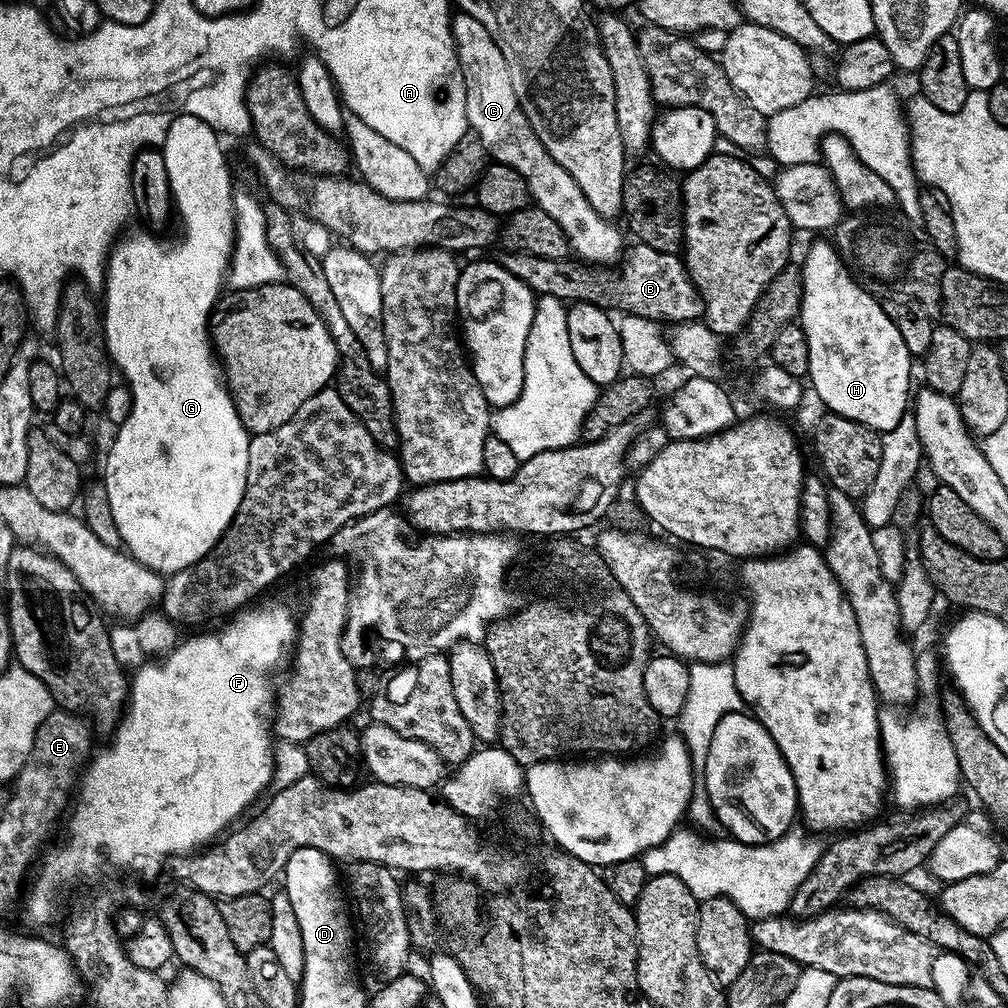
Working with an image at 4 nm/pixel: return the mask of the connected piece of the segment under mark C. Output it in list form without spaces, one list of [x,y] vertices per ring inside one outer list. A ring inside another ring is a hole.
[[[457,11],[452,17],[452,37],[456,43],[456,53],[464,79],[468,127],[480,135],[482,142],[488,148],[489,157],[495,163],[510,166],[514,170],[518,170],[518,174],[522,174],[528,187],[531,203],[535,207],[546,210],[546,214],[550,214],[550,218],[554,218],[554,222],[558,222],[558,226],[562,226],[568,239],[569,249],[573,253],[577,252],[575,255],[581,261],[592,266],[615,265],[612,263],[616,259],[616,263],[621,259],[626,248],[625,233],[623,231],[620,233],[612,225],[615,223],[609,217],[598,214],[598,210],[594,210],[594,206],[590,206],[590,202],[586,202],[586,194],[582,194],[582,190],[578,190],[578,182],[574,182],[572,175],[566,170],[562,170],[562,166],[558,166],[558,162],[554,162],[554,158],[550,158],[546,146],[542,146],[542,142],[538,142],[538,138],[518,102],[518,94],[514,94],[514,82],[510,82],[510,70],[506,66],[506,58],[502,58],[502,50],[498,50],[494,38],[486,30],[486,26],[482,26],[482,22],[478,22],[470,14]]]

